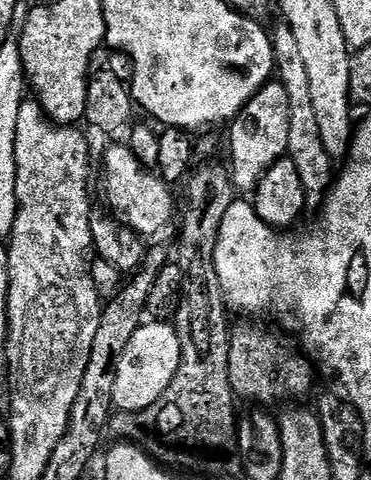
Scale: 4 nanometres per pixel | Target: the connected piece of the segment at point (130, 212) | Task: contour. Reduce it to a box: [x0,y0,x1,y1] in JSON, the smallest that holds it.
[104,145,172,236]

